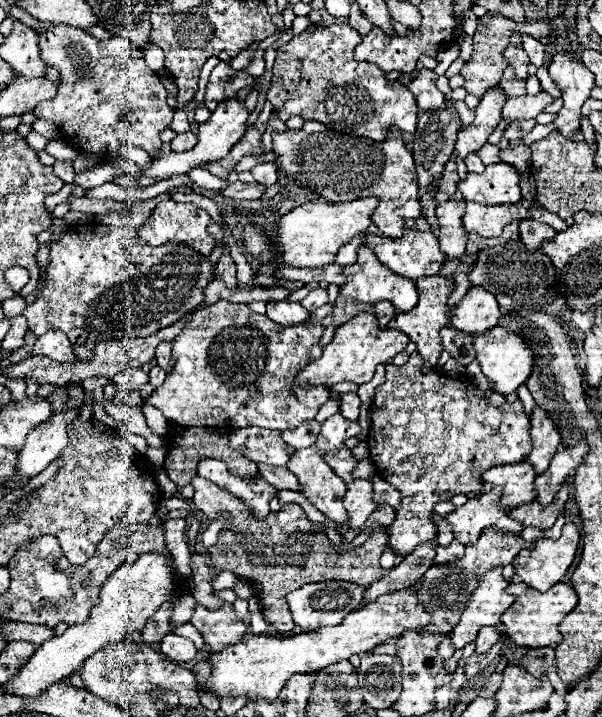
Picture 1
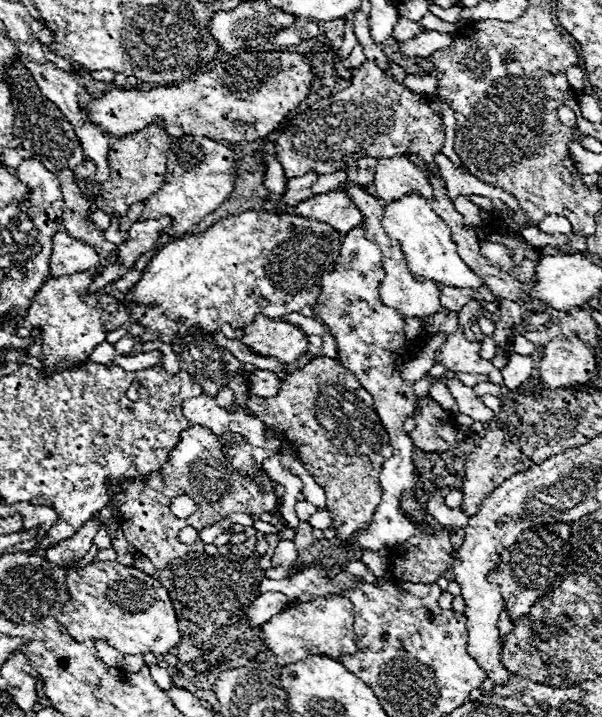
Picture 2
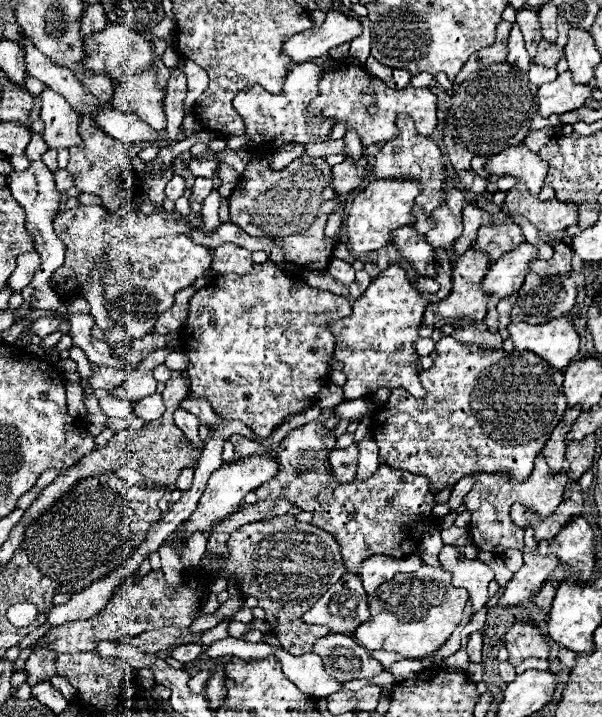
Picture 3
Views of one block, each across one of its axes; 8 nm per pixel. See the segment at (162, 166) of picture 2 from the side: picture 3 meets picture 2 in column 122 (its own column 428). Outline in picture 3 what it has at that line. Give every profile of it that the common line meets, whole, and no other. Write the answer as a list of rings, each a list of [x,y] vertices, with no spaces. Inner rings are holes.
[[[400,114],[396,118],[396,126],[400,134],[394,140],[388,140],[382,150],[376,156],[374,164],[374,178],[398,178],[398,180],[418,180],[424,184],[424,190],[418,194],[416,204],[424,208],[426,214],[434,212],[444,204],[444,188],[446,188],[446,160],[442,156],[442,150],[430,136],[422,136],[414,128],[414,120],[406,114]]]

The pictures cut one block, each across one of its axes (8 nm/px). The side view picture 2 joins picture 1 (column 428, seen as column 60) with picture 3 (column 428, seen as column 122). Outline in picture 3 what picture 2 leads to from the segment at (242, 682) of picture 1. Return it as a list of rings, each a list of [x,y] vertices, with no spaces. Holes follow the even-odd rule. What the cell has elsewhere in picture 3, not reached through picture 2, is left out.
[[[422,564],[414,574],[394,576],[392,582],[380,586],[370,598],[370,622],[356,628],[356,640],[366,650],[398,652],[404,658],[422,658],[446,644],[456,630],[466,606],[468,592],[450,584],[450,574],[440,566]]]

